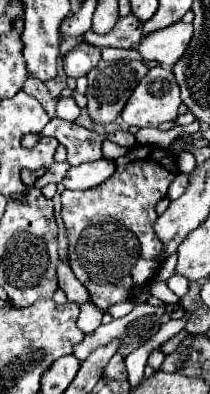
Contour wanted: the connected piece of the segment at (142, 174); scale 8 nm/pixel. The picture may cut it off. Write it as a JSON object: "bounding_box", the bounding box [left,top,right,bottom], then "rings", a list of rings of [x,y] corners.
{"bounding_box":[60,145,180,311],"rings":[[[134,145],[128,149],[126,155],[118,157],[116,171],[112,177],[108,177],[102,185],[86,191],[70,191],[64,189],[60,193],[62,201],[62,219],[64,219],[64,229],[68,235],[68,261],[70,267],[74,269],[74,275],[82,285],[86,285],[92,303],[100,309],[106,311],[114,303],[128,301],[132,295],[132,289],[138,285],[144,285],[158,275],[160,261],[158,255],[164,251],[164,243],[158,239],[154,233],[154,223],[158,219],[156,213],[156,203],[166,197],[170,183],[174,177],[180,173],[178,169],[178,157],[174,153],[168,153],[162,147],[156,145]]]}

